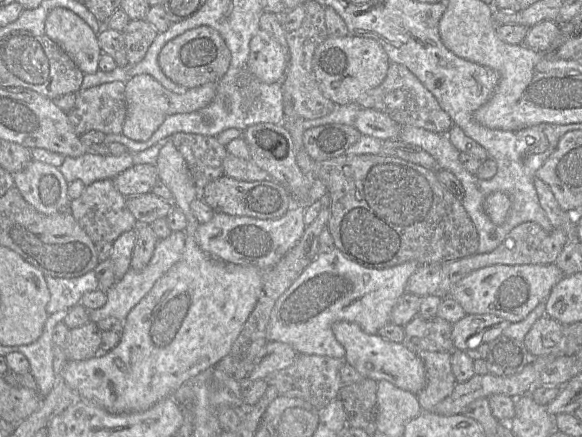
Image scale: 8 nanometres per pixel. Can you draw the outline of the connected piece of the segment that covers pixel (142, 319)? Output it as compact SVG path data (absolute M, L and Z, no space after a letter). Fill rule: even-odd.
M170 139L163 143L163 146L159 152L156 162L156 168L159 176L159 180L170 189L173 195L173 204L178 207L187 218L187 227L185 229L186 242L185 250L182 258L174 264L153 286L151 291L136 305L129 313L125 320L125 327L122 332L120 342L109 352L100 352L97 356L90 358L89 360L82 361L69 361L62 371L62 380L84 400L92 402L109 413L119 414L126 412L141 412L149 409L158 401L172 396L173 393L187 380L198 375L199 373L214 367L221 359L223 359L230 351L233 343L239 336L244 324L246 323L249 315L254 310L257 301L262 291L262 278L263 270L255 266L240 265L231 262L224 262L222 260L215 259L209 256L207 253L201 250L196 240L196 232L200 225L197 218L194 216L191 210L191 202L198 198L198 190L192 179L192 176L188 170L185 159L182 154L177 150Z

